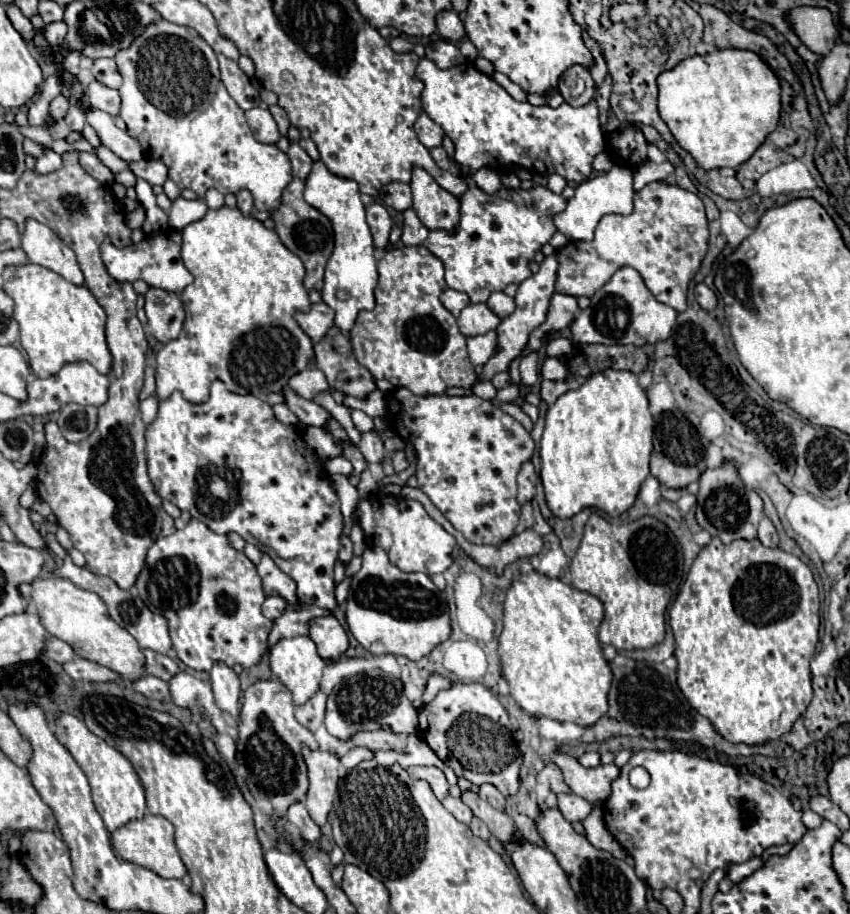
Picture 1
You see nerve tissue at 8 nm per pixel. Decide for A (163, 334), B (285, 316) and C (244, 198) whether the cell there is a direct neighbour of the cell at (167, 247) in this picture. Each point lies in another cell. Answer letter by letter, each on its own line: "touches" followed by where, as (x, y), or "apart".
A: touches (165, 290)
B: touches (184, 265)
C: apart

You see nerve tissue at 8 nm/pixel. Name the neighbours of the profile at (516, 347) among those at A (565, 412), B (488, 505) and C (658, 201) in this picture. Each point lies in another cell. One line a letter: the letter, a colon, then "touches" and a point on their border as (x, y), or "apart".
A: apart
B: touches (480, 397)
C: touches (556, 271)

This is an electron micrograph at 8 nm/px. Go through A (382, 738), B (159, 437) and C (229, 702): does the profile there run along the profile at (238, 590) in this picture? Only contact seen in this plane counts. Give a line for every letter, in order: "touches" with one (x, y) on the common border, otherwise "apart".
A: apart
B: touches (208, 526)
C: touches (222, 662)

